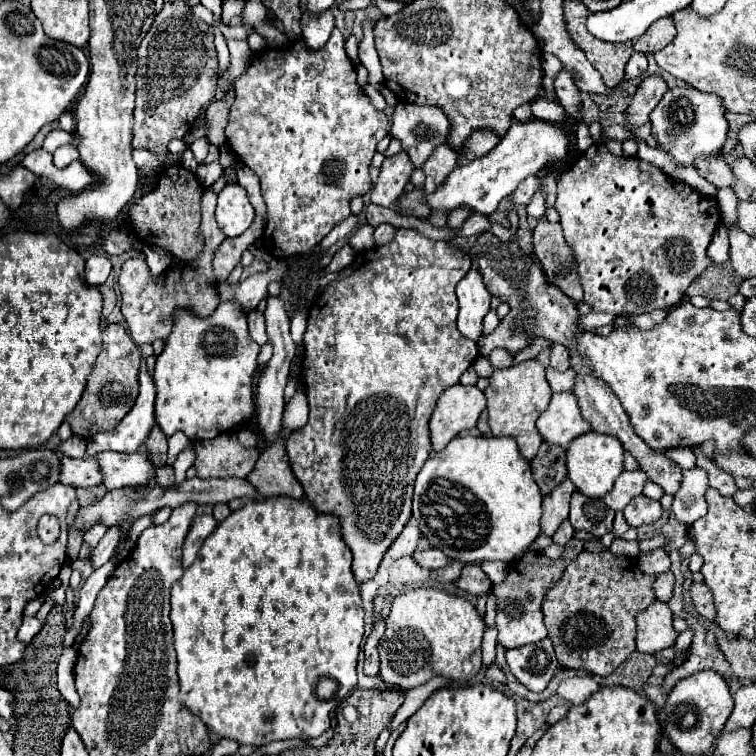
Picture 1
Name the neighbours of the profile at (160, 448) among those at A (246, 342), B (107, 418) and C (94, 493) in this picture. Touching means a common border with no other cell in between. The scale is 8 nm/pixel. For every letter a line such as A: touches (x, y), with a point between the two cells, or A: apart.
A: touches (161, 430)
B: apart
C: apart

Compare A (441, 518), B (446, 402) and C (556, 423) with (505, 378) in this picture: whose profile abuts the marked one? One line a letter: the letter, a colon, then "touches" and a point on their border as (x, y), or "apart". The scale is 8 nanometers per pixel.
A: touches (516, 442)
B: touches (485, 399)
C: touches (538, 417)

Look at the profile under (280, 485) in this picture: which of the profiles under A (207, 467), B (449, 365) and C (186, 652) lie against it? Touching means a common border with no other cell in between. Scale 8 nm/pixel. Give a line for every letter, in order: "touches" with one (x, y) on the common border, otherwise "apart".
A: touches (255, 463)
B: touches (291, 466)
C: touches (284, 493)

